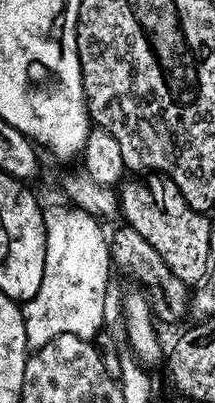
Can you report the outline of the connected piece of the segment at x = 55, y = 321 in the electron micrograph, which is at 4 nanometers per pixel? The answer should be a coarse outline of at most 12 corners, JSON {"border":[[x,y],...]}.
{"border":[[79,206],[44,210],[46,260],[23,303],[29,351],[105,329],[101,223]]}

